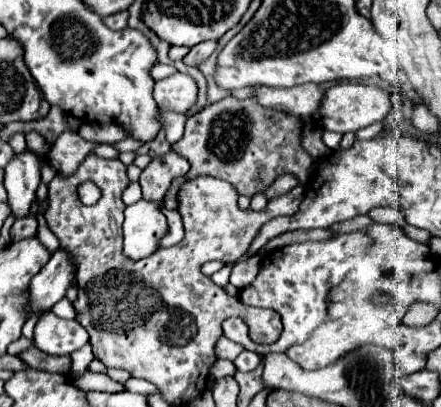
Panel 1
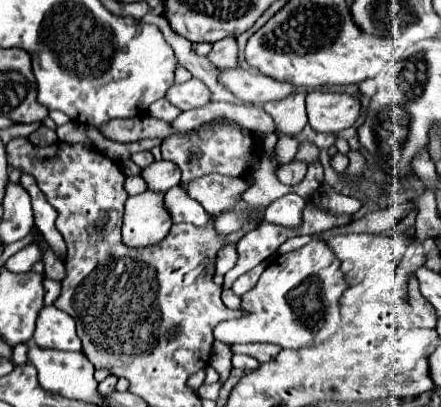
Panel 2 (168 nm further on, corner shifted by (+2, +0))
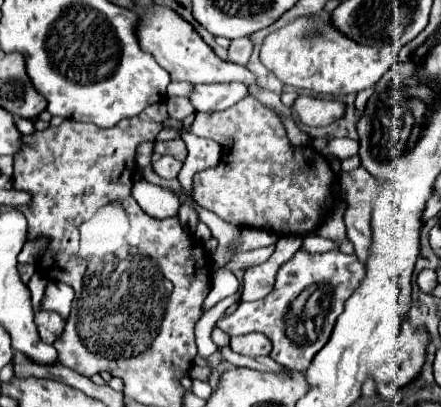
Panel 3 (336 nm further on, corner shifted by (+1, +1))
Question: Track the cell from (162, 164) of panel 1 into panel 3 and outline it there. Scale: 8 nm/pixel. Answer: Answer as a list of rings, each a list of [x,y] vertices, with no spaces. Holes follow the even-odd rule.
[[[166,155],[166,157],[160,157],[158,161],[154,161],[152,169],[154,169],[156,175],[160,175],[164,179],[176,179],[178,173],[180,173],[180,169],[182,169],[182,163],[178,159]]]

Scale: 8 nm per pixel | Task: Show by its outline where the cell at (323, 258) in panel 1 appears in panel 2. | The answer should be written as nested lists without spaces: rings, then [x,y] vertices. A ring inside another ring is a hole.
[[[309,242],[307,246],[293,250],[289,254],[281,254],[275,258],[265,274],[259,278],[257,286],[249,290],[241,298],[241,310],[245,314],[235,320],[225,320],[215,326],[215,338],[227,344],[239,344],[239,342],[273,342],[281,348],[299,350],[305,346],[311,346],[315,342],[327,340],[337,332],[341,326],[341,314],[339,314],[339,298],[349,288],[345,274],[341,272],[341,260],[333,258],[333,252],[323,242]]]

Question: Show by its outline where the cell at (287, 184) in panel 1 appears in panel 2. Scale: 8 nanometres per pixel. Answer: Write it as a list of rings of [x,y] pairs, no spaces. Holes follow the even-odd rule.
[[[301,142],[295,160],[303,160],[303,162],[311,164],[311,162],[319,160],[319,148],[317,148],[313,142]]]

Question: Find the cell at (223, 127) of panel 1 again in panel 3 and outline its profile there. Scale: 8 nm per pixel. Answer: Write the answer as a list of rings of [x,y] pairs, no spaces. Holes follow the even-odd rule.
[[[172,139],[172,141],[164,141],[164,143],[156,143],[154,149],[156,149],[156,153],[160,153],[160,155],[172,155],[178,161],[184,161],[186,155],[188,155],[186,143],[182,139]]]

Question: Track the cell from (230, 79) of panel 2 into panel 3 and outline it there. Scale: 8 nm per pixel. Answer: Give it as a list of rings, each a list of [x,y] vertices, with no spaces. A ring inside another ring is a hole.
[[[146,5],[140,9],[140,27],[138,27],[138,39],[140,47],[144,51],[150,51],[152,57],[158,61],[160,67],[164,67],[172,81],[188,81],[188,83],[244,83],[248,89],[258,87],[256,75],[250,73],[246,67],[220,61],[214,51],[200,39],[200,35],[192,29],[190,23],[186,23],[182,17],[178,17],[172,9],[156,9],[152,5]]]

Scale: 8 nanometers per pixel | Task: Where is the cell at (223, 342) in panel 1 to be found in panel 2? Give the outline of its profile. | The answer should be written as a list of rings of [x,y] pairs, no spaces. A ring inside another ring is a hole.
[[[265,342],[265,344],[233,344],[231,350],[233,350],[233,354],[249,354],[249,356],[257,358],[261,364],[269,362],[273,356],[277,356],[281,352],[281,348],[277,344],[269,344],[269,342]]]

